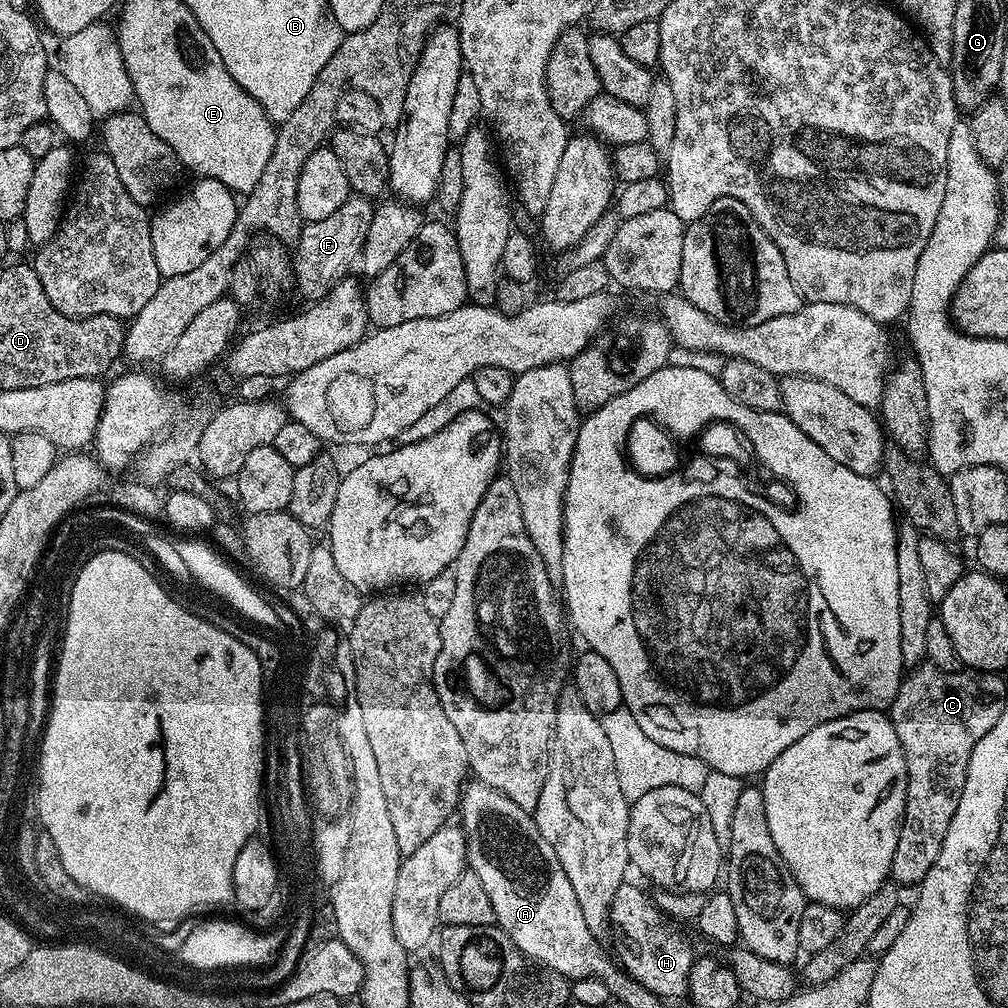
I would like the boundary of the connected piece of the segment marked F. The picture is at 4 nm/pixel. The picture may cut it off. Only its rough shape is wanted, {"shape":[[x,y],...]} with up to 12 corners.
{"shape":[[349,195],[294,242],[295,287],[309,301],[345,279],[374,204]]}

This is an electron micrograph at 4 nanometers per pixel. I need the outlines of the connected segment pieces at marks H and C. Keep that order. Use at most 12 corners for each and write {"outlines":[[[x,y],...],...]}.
{"outlines":[[[636,884],[620,885],[611,923],[636,948],[637,984],[685,995],[688,940]],[[920,666],[890,719],[908,771],[891,879],[920,885],[970,754],[1006,707],[997,673]]]}

